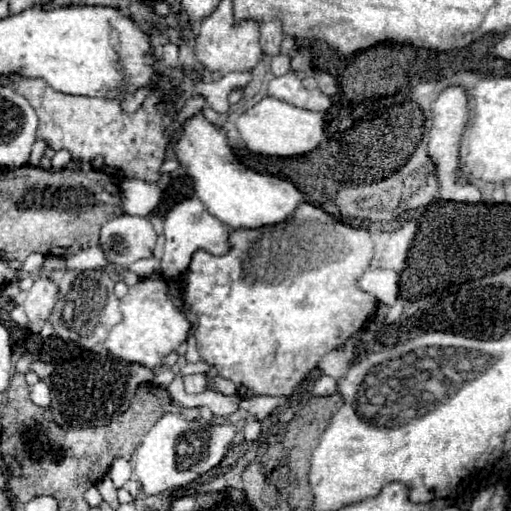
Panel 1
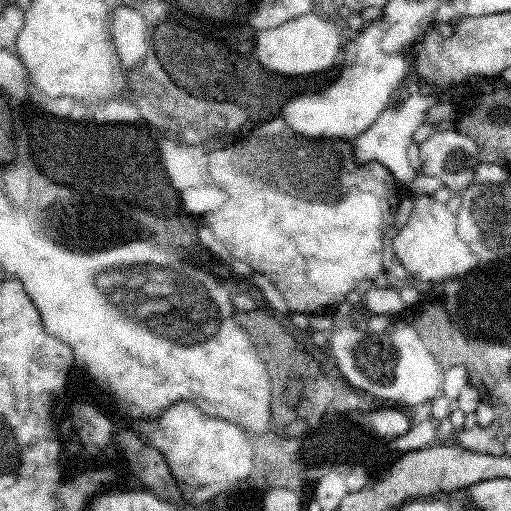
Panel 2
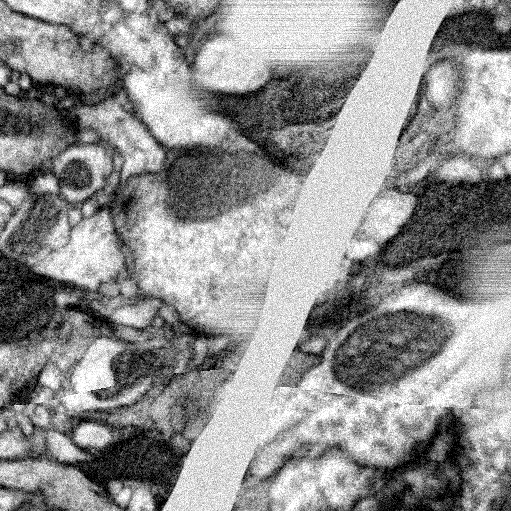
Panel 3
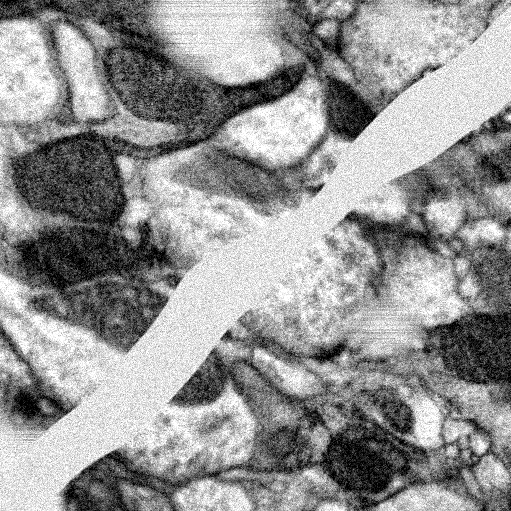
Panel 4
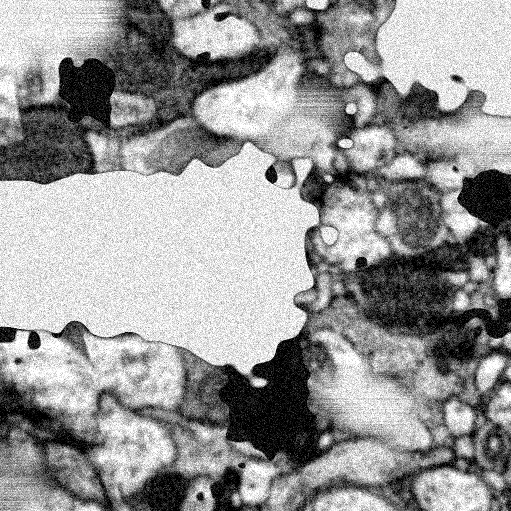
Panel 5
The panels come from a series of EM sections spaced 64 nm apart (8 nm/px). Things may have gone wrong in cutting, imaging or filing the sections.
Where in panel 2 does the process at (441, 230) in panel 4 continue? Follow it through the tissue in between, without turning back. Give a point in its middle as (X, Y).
(453, 157)

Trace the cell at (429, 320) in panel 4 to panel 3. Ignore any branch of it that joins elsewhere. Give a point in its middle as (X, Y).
(88, 258)

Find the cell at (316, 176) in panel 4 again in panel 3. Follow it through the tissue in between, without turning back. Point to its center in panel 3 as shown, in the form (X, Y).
(140, 152)

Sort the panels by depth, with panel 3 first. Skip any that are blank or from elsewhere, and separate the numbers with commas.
3, 2, 1, 5, 4

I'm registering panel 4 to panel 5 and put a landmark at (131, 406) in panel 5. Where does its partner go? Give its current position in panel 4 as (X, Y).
(217, 470)

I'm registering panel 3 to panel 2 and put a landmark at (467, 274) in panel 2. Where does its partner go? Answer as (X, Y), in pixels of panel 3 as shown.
(48, 281)

